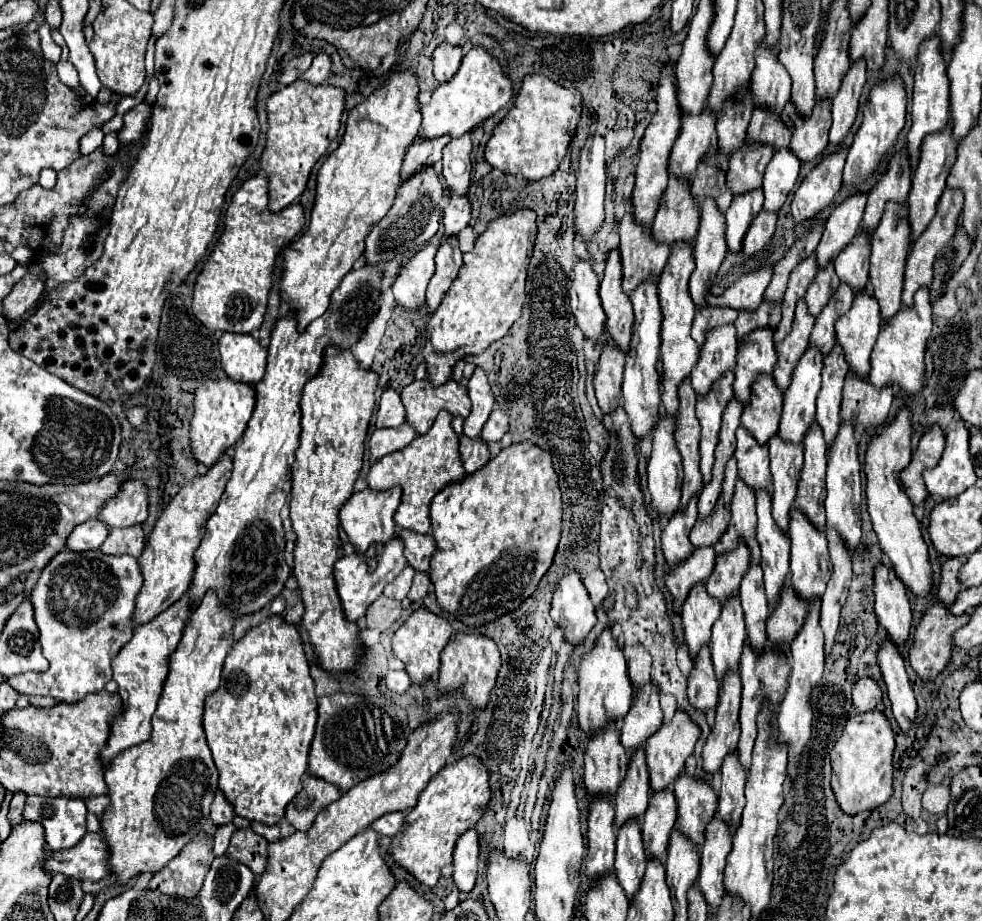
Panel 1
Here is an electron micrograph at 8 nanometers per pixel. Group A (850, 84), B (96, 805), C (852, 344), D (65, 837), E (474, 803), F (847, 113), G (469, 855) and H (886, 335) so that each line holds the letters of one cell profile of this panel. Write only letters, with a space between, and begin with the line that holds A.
A F
B
C
D
E
G
H

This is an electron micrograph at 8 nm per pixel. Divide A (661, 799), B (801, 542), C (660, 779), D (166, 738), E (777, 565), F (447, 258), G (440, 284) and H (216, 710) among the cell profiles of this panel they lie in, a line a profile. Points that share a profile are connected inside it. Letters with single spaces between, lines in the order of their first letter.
A
B
C
D
E
F G
H

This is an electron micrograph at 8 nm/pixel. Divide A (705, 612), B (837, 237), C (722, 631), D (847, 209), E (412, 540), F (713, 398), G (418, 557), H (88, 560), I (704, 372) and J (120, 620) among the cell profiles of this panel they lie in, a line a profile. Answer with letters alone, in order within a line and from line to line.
A
B D
C
E G
F
H J
I

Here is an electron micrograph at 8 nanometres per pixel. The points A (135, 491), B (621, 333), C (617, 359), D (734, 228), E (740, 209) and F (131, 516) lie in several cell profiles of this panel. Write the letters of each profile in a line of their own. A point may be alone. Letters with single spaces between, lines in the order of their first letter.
A F
B
C
D E

